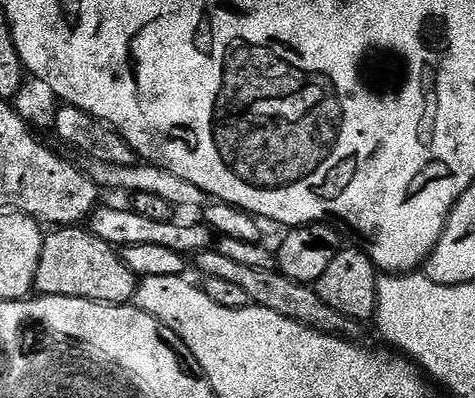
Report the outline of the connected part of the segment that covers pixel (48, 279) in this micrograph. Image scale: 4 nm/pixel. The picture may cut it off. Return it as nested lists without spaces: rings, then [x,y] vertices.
[[[59,226],[43,237],[43,253],[35,275],[34,291],[40,297],[64,296],[101,301],[103,304],[127,304],[134,299],[138,288],[138,277],[124,266],[122,257],[111,245],[103,242],[83,226]]]

